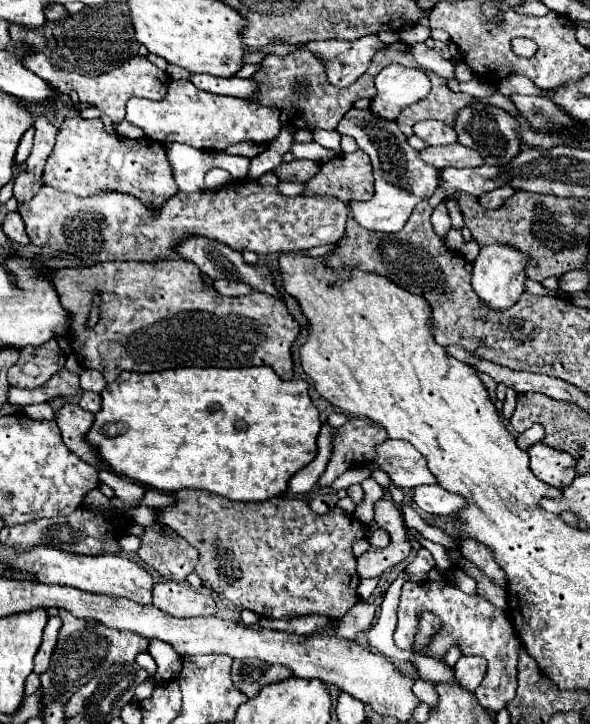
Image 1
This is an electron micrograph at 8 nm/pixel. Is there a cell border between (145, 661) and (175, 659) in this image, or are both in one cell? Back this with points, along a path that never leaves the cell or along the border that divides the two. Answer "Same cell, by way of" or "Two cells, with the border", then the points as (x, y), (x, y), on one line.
Two cells, with the border (148, 652), (149, 655), (151, 655), (151, 657), (153, 657), (153, 659), (156, 661), (156, 664), (158, 665), (160, 671), (153, 678)

